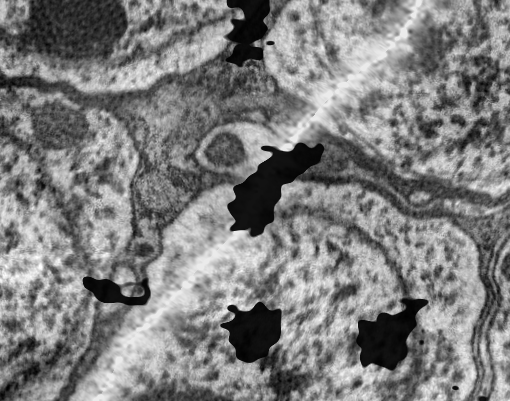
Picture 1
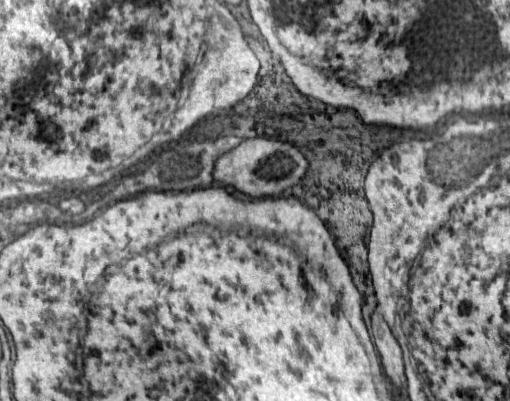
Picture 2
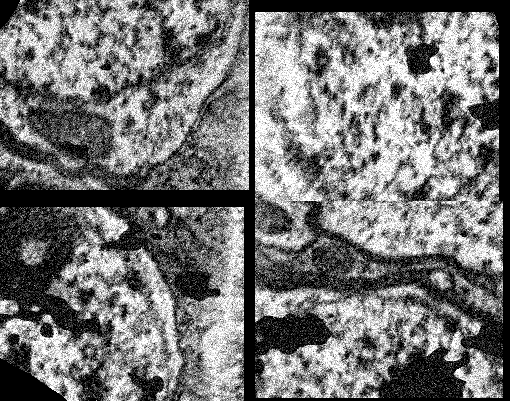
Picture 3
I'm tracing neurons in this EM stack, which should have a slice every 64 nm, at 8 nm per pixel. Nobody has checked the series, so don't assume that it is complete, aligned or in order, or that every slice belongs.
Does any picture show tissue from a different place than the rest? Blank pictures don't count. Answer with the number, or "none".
none

